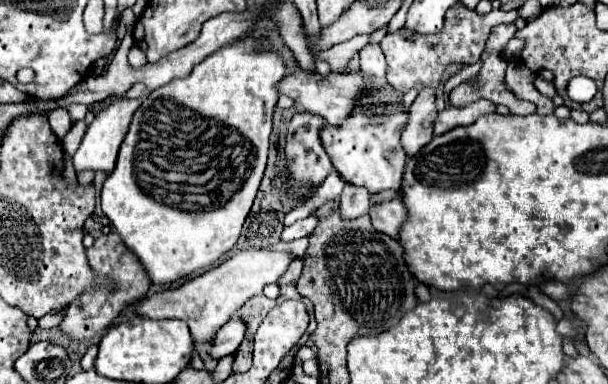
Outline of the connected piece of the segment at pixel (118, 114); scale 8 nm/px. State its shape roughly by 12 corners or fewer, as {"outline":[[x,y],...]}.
{"outline":[[140,100],[96,112],[72,162],[110,174]]}

